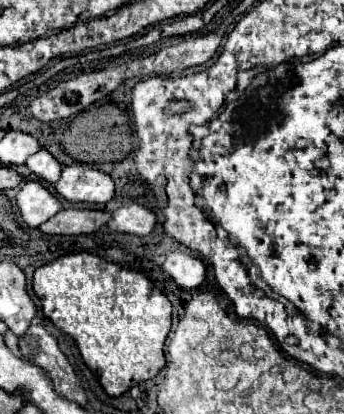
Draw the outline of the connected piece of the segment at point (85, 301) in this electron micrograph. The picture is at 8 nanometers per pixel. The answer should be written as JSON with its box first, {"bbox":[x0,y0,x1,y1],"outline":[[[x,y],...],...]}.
{"bbox":[32,253,172,397],"outline":[[[76,253],[56,259],[56,273],[36,273],[32,287],[36,297],[42,301],[42,313],[76,341],[78,351],[90,371],[94,371],[104,383],[112,383],[112,395],[118,397],[136,383],[154,379],[166,365],[164,341],[170,331],[172,305],[142,273],[108,263],[90,253]]]}

